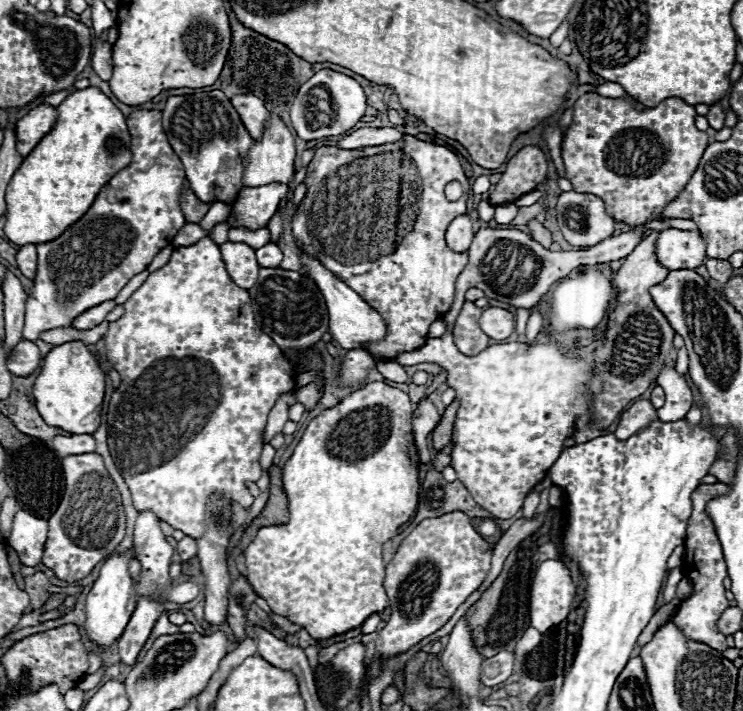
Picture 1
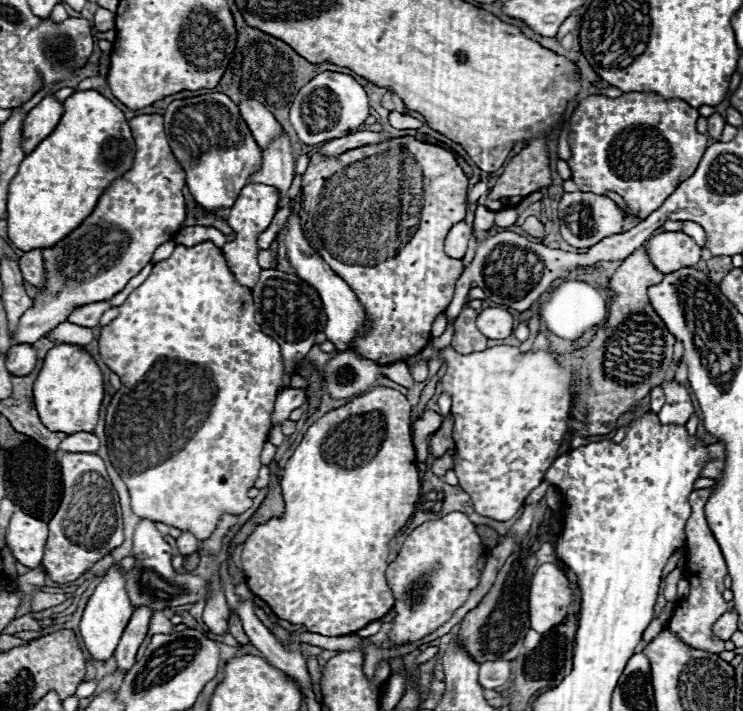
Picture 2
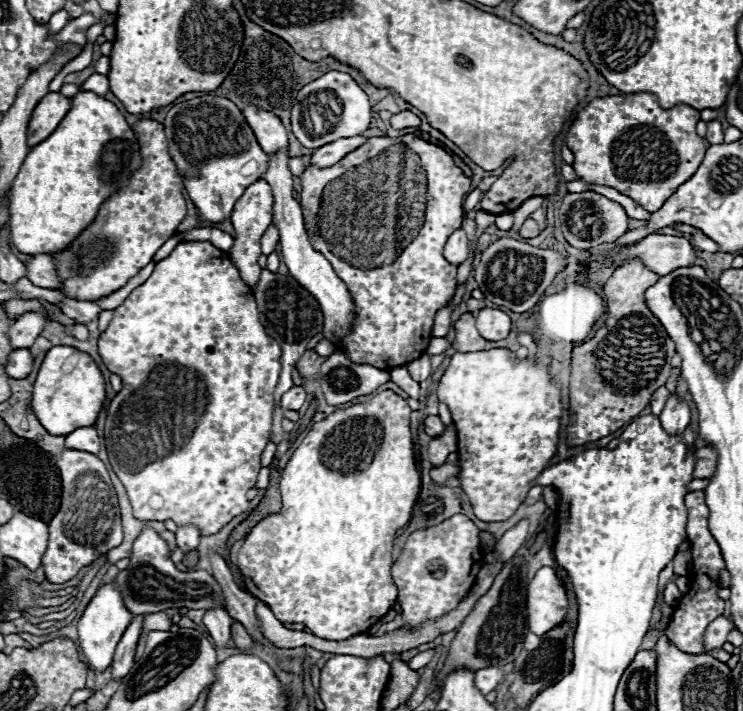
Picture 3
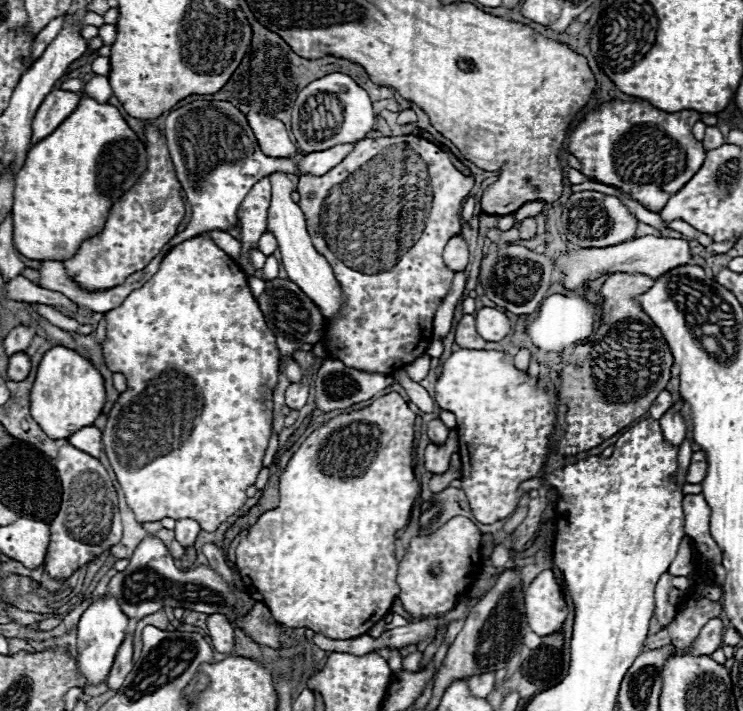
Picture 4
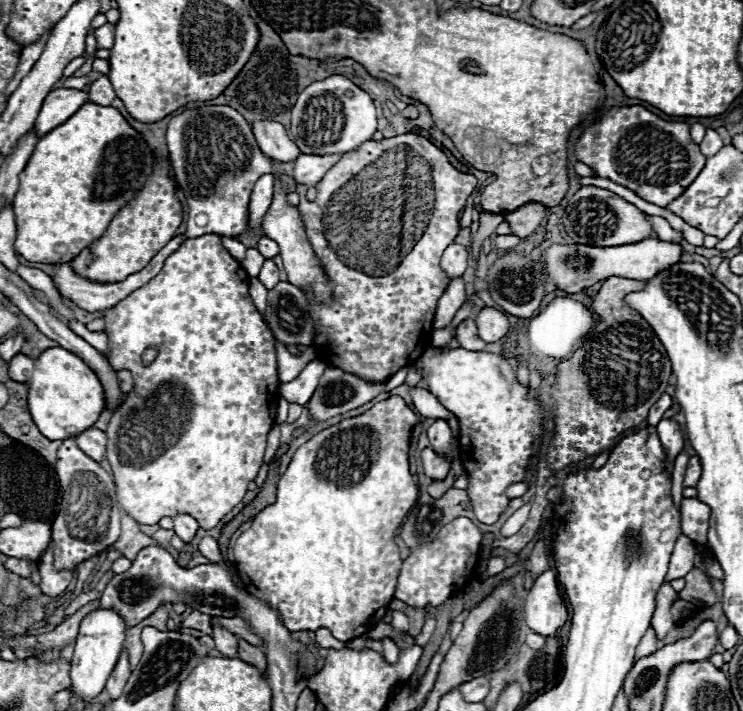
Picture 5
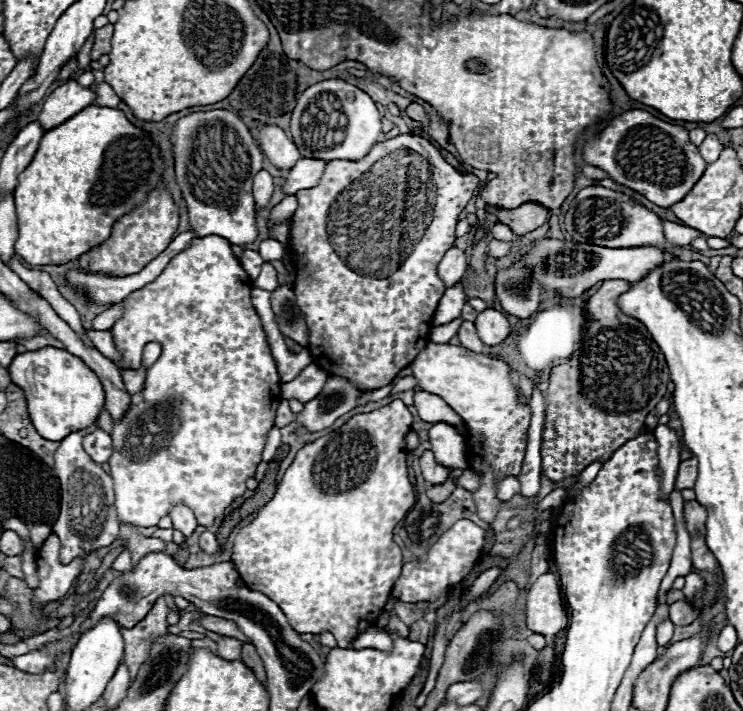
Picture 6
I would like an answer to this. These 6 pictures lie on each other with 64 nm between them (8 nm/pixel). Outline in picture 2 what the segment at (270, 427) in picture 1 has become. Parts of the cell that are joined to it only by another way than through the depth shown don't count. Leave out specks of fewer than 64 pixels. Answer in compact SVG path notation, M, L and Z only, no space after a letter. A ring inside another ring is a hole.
M286 388L286 390L282 390L276 398L272 424L280 424L280 422L288 420L290 412L294 408L300 408L304 404L304 400L306 400L306 390L304 388Z

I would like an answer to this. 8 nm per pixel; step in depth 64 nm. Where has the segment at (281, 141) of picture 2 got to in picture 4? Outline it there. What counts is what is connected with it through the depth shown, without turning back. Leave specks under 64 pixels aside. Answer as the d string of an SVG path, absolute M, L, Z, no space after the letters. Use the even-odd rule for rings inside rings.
M274 172L268 176L270 184L272 184L272 204L268 210L268 232L272 232L278 240L278 248L282 254L282 264L288 272L288 280L296 282L304 294L308 294L308 298L312 298L312 302L316 302L316 306L322 310L322 314L326 318L334 316L340 308L342 308L342 290L334 278L334 272L330 268L330 264L326 262L326 258L322 254L318 254L310 242L310 236L306 232L306 222L304 222L304 214L300 210L300 206L290 198L292 190L292 182L288 180L288 176L284 172Z

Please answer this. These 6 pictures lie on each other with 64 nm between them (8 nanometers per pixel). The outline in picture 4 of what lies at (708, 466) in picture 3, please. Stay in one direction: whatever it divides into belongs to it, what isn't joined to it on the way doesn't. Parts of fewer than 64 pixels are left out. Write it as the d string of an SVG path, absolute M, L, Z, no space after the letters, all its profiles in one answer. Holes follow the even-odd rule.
M694 452L682 492L684 494L700 494L700 490L702 490L700 482L704 476L706 476L706 456L704 456L704 452Z

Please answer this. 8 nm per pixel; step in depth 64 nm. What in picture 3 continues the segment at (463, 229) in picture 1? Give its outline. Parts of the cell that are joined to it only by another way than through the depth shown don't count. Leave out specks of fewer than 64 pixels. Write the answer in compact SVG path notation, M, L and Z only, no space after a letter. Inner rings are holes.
M458 228L444 246L444 258L454 266L460 266L468 258L468 238L462 228Z

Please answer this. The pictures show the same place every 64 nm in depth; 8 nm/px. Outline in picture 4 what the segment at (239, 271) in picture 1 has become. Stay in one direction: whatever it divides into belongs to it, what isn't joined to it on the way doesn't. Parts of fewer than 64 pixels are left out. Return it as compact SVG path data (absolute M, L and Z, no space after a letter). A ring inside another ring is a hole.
M262 178L244 198L238 218L240 218L240 232L242 232L242 256L238 264L248 274L248 278L256 276L256 270L248 264L248 252L258 248L260 236L266 232L266 216L270 208L270 180Z

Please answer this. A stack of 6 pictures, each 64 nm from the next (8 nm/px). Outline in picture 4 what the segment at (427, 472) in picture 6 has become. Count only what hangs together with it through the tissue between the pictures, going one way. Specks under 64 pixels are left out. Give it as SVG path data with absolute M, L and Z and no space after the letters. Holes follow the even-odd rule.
M450 430L450 436L448 436L446 444L442 444L442 446L428 444L428 448L424 450L426 470L432 472L432 474L444 474L448 470L450 456L454 452L458 452L458 434L456 434L456 430Z

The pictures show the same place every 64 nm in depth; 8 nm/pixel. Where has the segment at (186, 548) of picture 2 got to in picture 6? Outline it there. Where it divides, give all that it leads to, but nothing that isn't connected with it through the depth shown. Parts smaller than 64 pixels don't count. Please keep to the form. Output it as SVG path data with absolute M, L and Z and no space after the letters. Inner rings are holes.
M176 504L170 510L170 518L174 522L174 528L180 530L184 536L190 536L194 532L194 528L198 526L192 510L188 510L188 506L184 506L184 504Z

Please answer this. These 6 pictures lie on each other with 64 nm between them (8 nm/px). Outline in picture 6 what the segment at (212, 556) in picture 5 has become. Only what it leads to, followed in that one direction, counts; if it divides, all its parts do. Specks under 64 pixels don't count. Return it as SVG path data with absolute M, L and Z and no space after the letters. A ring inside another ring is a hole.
M202 532L200 534L200 548L208 554L216 554L218 552L218 542L216 542L216 536L212 532Z

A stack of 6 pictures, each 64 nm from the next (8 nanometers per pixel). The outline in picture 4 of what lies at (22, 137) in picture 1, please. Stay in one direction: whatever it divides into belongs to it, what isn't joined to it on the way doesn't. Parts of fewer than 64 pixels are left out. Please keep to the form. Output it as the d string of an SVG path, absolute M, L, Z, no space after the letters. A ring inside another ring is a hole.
M52 90L44 102L40 104L36 116L34 116L34 122L32 122L32 144L40 142L42 138L46 138L52 130L56 130L56 126L60 122L64 122L64 118L68 118L80 98L84 94L82 92L66 92L66 90Z

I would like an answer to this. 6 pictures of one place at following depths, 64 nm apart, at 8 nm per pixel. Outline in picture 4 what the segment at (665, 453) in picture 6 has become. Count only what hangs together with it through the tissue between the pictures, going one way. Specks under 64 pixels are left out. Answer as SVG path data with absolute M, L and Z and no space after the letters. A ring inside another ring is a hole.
M668 410L662 418L660 418L660 428L664 438L672 444L672 446L680 446L684 436L686 436L686 424L684 418L678 412Z

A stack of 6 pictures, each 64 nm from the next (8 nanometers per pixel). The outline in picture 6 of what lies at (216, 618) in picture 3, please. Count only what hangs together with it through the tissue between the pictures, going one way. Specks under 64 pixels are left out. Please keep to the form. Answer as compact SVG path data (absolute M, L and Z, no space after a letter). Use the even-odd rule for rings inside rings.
M222 636L222 640L218 642L218 656L224 660L242 660L242 642L236 638L228 638Z

